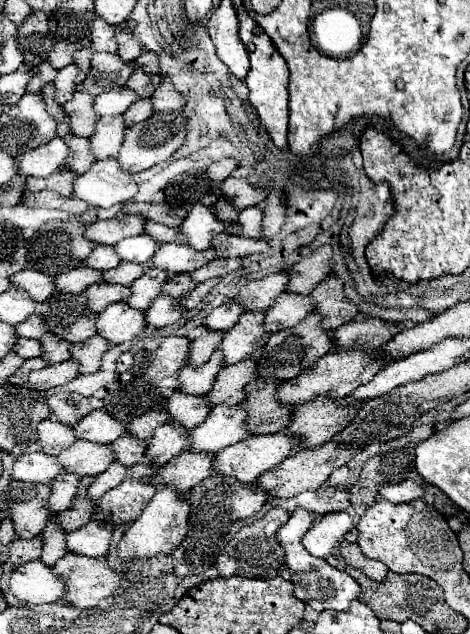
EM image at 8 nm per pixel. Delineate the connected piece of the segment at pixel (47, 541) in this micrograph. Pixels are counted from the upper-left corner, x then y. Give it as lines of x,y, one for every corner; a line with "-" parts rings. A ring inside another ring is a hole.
48,522
44,532
40,534
42,540
44,540
44,546
42,546
42,556
40,556
40,562
42,564
48,564
52,566
58,558
62,558
68,550
66,550
66,532
62,532
62,528
54,522

